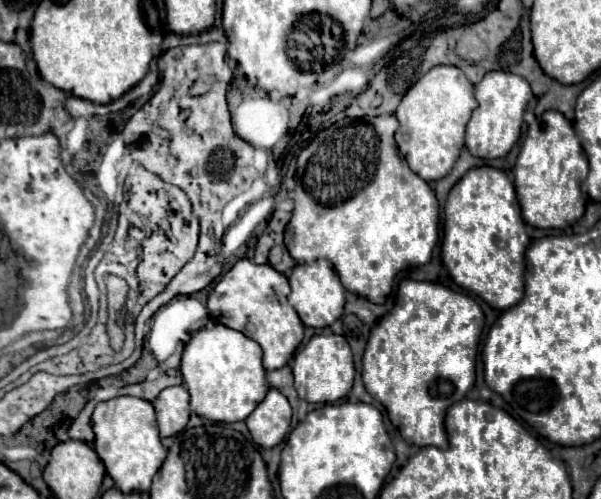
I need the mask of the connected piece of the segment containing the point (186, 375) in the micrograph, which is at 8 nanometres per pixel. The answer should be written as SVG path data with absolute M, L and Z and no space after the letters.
M210 323L190 337L182 353L180 373L190 391L192 411L210 421L244 421L268 393L260 345L222 323Z

